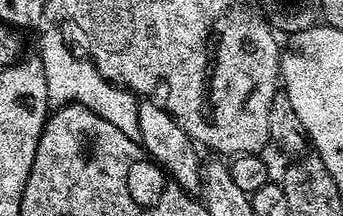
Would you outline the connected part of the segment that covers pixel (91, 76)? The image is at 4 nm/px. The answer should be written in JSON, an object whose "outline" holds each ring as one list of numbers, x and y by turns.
{"outline":[[48,29,45,31,42,60,49,102,56,107,61,105,81,105,90,111,94,111,94,115,106,119,106,123,114,123,114,127,118,127,118,131,122,131,122,135,133,139,139,138,139,106,136,94,130,93,127,89,107,81,97,71,91,60,85,59,83,56,81,57,75,57,72,54,72,49,68,46,67,39,58,30]]}

